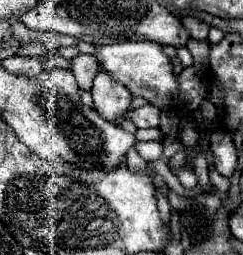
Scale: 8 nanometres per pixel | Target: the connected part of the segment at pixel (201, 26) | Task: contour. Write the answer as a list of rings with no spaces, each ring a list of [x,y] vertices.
[[[187,16],[187,18],[183,18],[181,22],[183,22],[183,26],[187,28],[187,32],[191,34],[191,38],[195,38],[195,40],[207,40],[209,24],[199,22],[199,20],[193,18],[193,16]]]

